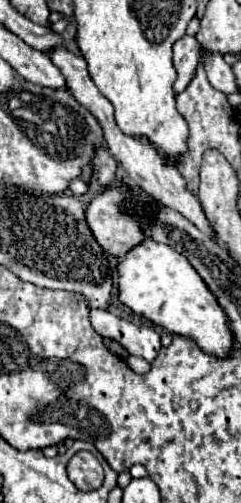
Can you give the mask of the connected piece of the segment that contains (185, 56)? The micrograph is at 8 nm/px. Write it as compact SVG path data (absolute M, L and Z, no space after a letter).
M184 34L180 40L176 40L176 44L174 44L174 68L178 72L178 78L174 82L174 94L180 94L190 84L190 80L196 72L198 56L200 56L200 44L196 42L194 36Z

